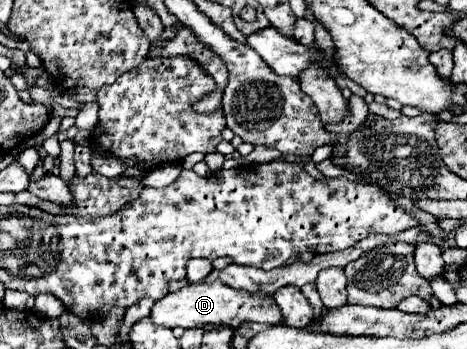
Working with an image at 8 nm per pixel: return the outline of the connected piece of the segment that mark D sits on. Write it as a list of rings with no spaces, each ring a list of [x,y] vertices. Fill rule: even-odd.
[[[212,281],[212,283],[196,283],[196,285],[186,285],[176,293],[168,293],[156,305],[152,307],[152,321],[156,325],[166,325],[166,327],[184,327],[184,329],[194,329],[200,327],[204,331],[210,329],[220,329],[220,327],[240,327],[244,321],[256,321],[256,323],[268,323],[268,325],[280,325],[282,315],[272,299],[272,295],[266,293],[250,293],[244,289],[232,289],[230,285],[222,281]]]

